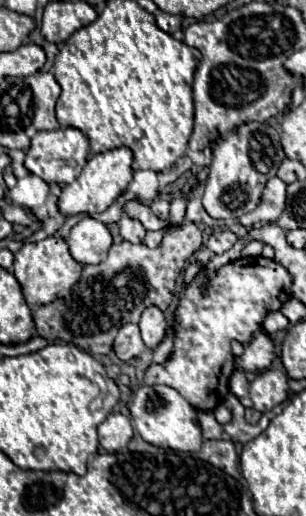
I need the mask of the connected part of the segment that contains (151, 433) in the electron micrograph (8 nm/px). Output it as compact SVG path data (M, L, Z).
M142 385L130 403L130 413L134 419L136 431L144 441L156 447L168 447L174 451L200 451L202 429L198 423L198 411L172 387L166 385Z

